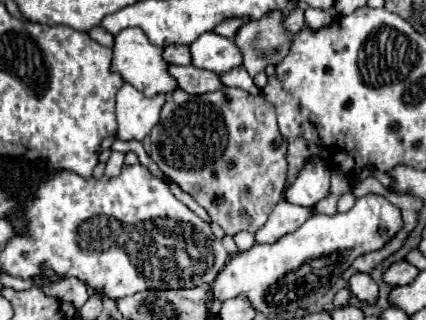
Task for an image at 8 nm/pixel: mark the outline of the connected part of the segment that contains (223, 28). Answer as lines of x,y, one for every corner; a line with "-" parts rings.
240,17
224,19
220,25
216,25
216,27
214,27
214,33
224,35
224,37
232,37
232,35
238,31
238,27
240,27
242,23
244,23
244,19
240,19

